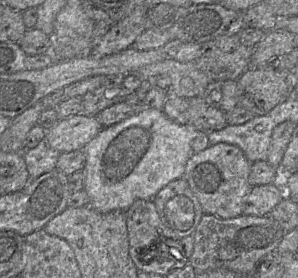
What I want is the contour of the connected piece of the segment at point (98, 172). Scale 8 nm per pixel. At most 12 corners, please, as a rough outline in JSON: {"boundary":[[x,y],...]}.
{"boundary":[[155,108],[83,149],[101,213],[184,177],[198,130]]}

